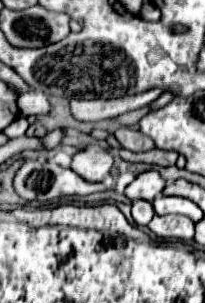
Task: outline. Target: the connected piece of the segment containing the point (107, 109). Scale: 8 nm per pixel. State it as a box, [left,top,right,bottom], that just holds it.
[69,89,163,121]

